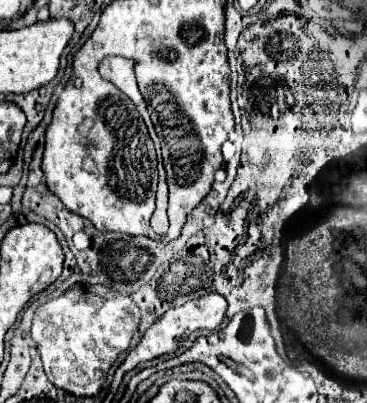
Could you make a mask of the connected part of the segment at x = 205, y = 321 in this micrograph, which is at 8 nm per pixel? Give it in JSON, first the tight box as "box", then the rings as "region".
{"box":[113,293,227,387],"region":[[[209,293],[209,295],[203,295],[201,299],[195,299],[195,301],[187,301],[185,305],[181,307],[175,307],[175,309],[169,309],[161,319],[157,319],[147,331],[145,335],[141,337],[141,341],[137,343],[135,349],[129,351],[127,359],[115,369],[115,379],[113,379],[113,385],[117,387],[123,379],[123,375],[131,369],[135,369],[139,363],[143,361],[151,361],[151,359],[157,359],[161,355],[167,355],[167,353],[175,353],[183,341],[197,329],[217,329],[225,317],[225,311],[227,311],[227,299],[219,293]]]}

